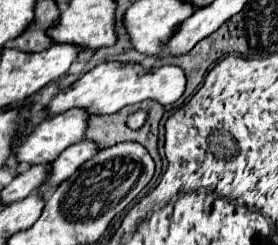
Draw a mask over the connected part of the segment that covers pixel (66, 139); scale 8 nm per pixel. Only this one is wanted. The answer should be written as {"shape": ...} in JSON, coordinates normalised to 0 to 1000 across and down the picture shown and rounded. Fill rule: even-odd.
{"shape":[[[255,445],[234,453],[234,469],[155,486],[119,527],[119,543],[104,543],[61,584],[61,657],[97,673],[191,665],[248,592],[299,567],[313,478],[320,469],[306,453]]]}

